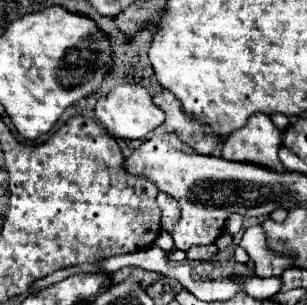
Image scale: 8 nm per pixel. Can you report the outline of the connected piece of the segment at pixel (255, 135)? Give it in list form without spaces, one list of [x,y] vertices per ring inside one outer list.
[[[253,113],[245,123],[245,129],[237,129],[233,137],[225,137],[223,155],[229,161],[259,163],[277,171],[285,171],[277,151],[281,147],[281,131],[265,113]]]

